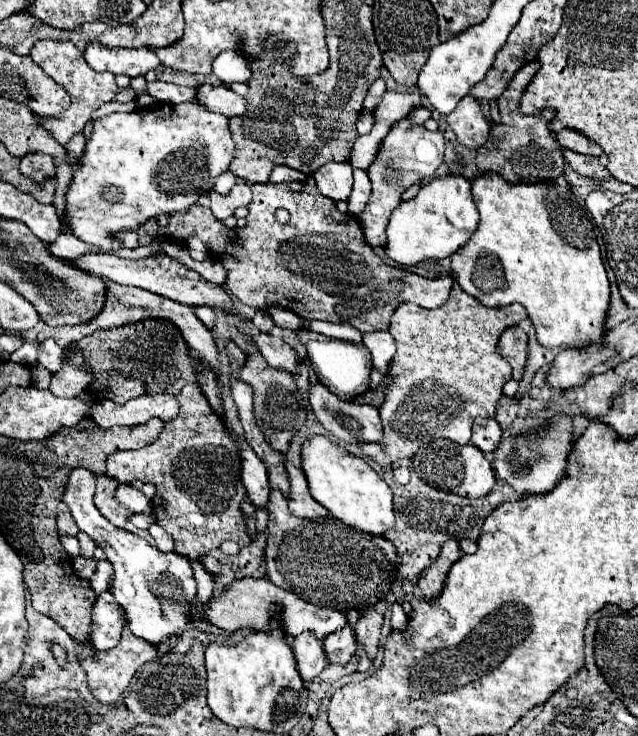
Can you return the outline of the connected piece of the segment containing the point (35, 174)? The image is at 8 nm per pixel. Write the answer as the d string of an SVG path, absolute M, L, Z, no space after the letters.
M25 155L21 157L19 171L35 183L43 185L43 181L49 177L55 177L55 159L51 155Z

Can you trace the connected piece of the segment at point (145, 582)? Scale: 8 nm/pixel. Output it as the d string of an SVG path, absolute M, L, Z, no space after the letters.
M73 469L61 493L61 501L69 507L71 513L65 511L57 515L57 527L67 535L77 535L81 529L95 541L97 547L103 549L115 571L115 585L111 593L117 599L117 603L125 609L127 627L135 637L157 645L173 633L185 631L189 625L189 607L197 597L197 583L193 579L189 561L177 553L163 553L151 547L139 535L109 523L93 505L93 495L95 475L87 469Z

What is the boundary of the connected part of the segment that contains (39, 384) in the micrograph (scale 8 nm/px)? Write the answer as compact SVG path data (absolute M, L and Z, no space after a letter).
M39 363L31 365L31 383L37 389L49 389L49 379L51 379L51 373L47 373L47 369L43 365L39 365Z

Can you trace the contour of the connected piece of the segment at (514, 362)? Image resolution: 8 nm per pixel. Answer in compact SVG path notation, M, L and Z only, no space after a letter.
M509 327L499 339L499 351L513 367L513 379L521 379L527 363L527 335L521 327Z

